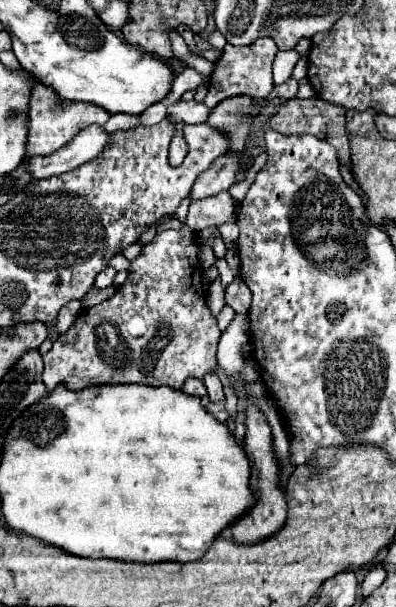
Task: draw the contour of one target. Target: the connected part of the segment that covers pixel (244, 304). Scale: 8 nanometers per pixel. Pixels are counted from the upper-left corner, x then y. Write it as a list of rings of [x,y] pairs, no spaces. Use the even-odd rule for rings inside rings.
[[[234,281],[226,287],[226,305],[230,305],[236,313],[248,315],[250,303],[252,303],[252,293],[246,287],[246,283],[236,283]]]

